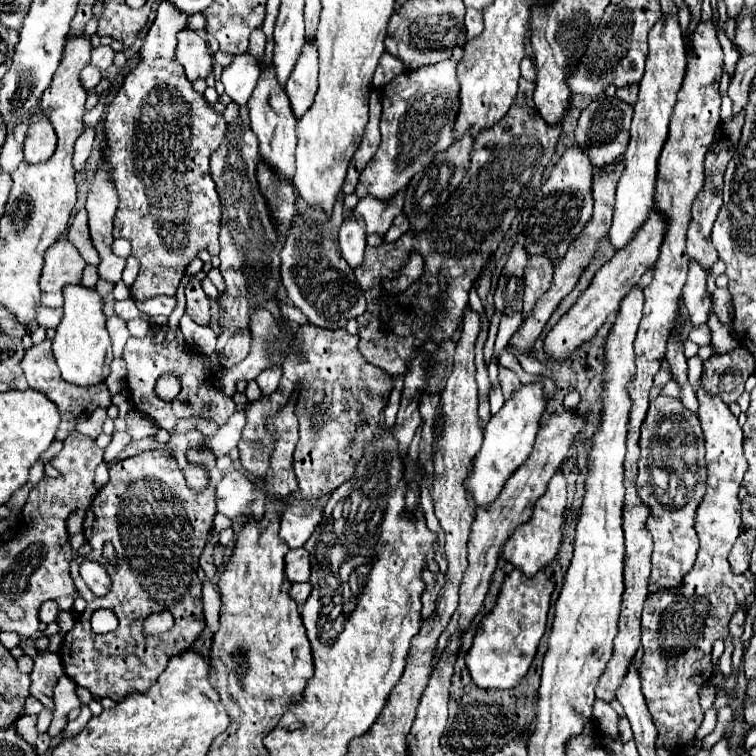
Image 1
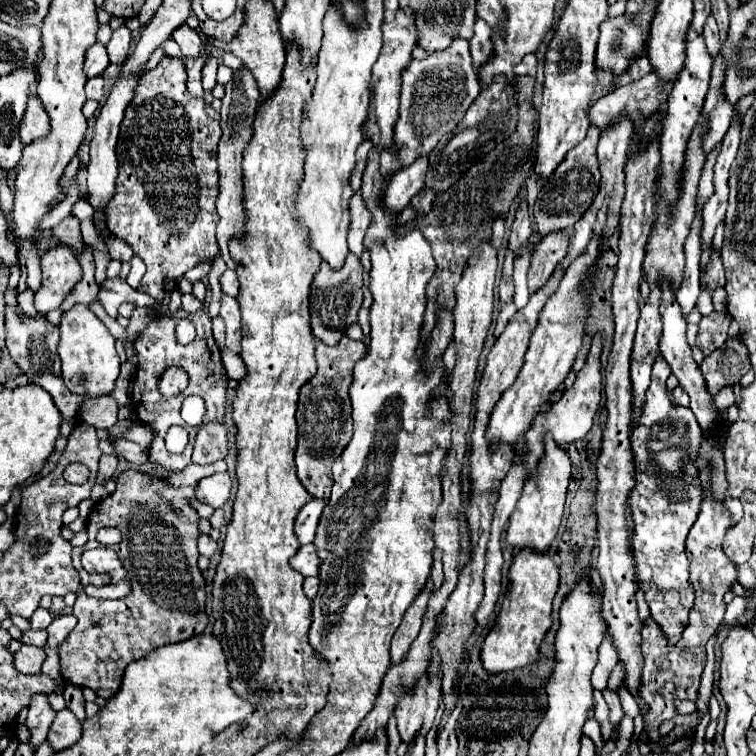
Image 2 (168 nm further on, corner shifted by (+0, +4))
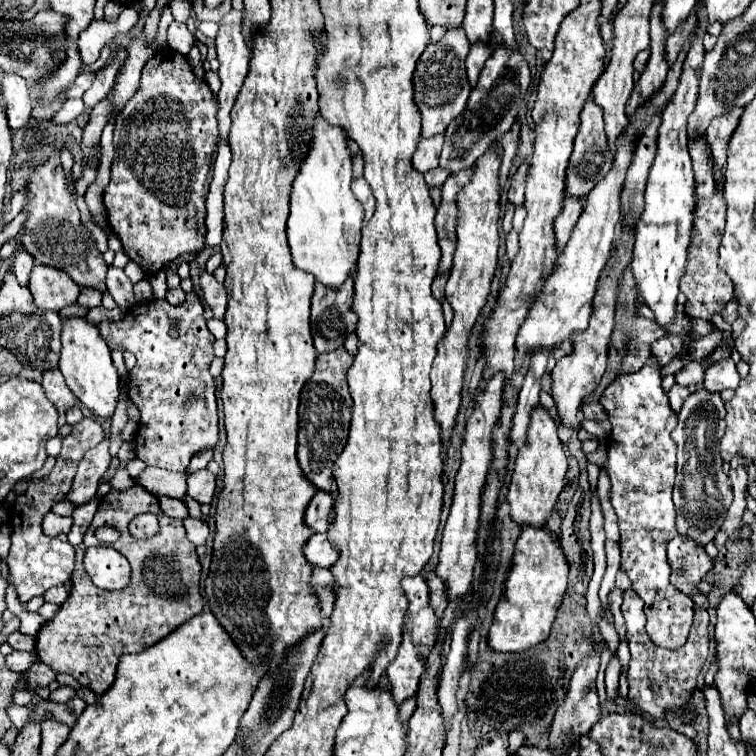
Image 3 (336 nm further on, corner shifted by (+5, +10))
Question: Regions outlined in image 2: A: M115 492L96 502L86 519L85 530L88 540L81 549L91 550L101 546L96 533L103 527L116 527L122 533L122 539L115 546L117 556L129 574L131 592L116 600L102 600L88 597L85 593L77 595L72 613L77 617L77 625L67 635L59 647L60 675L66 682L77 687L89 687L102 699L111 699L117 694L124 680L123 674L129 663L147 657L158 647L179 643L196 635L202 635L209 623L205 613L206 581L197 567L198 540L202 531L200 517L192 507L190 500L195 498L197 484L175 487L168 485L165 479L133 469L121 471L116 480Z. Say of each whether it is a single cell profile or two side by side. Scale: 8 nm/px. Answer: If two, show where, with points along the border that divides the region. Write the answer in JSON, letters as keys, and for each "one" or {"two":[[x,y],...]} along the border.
{"A":"one"}

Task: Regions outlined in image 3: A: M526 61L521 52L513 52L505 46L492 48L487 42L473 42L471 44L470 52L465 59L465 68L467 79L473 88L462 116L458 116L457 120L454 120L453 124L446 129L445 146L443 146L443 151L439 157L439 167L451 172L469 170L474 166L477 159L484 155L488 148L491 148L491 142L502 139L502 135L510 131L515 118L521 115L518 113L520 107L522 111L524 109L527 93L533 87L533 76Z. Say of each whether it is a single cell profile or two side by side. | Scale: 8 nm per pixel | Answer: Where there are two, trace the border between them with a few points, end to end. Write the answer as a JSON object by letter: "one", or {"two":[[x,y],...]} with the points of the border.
{"A":{"two":[[493,48],[482,66],[473,87]]}}

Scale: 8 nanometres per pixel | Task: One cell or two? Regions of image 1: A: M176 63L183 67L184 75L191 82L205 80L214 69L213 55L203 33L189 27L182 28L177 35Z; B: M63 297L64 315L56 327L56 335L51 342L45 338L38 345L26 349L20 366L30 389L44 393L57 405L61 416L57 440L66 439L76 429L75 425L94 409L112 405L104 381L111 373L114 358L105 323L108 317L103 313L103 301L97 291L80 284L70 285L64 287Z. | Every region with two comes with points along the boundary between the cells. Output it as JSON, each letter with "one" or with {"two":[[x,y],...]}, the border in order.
{"A":"one","B":{"two":[[51,341],[59,374],[65,381],[80,386],[104,382]]}}

